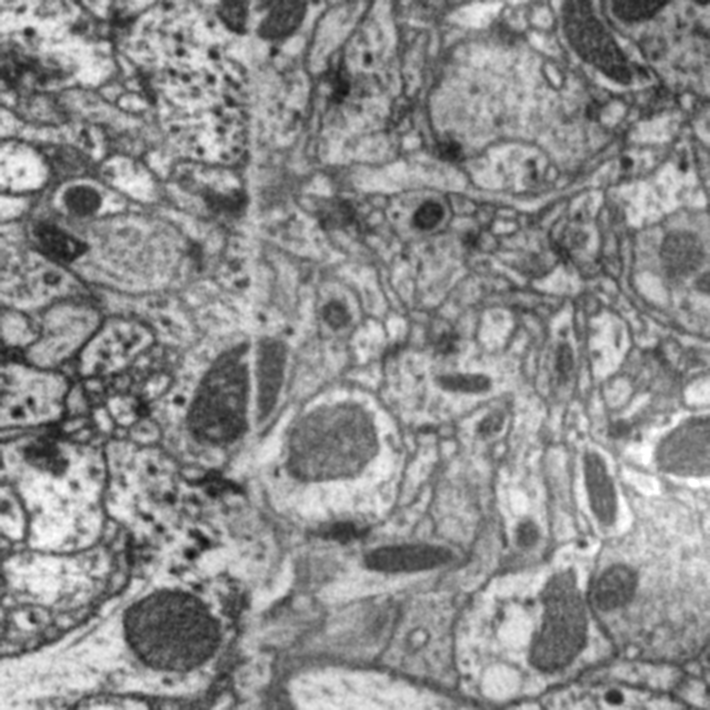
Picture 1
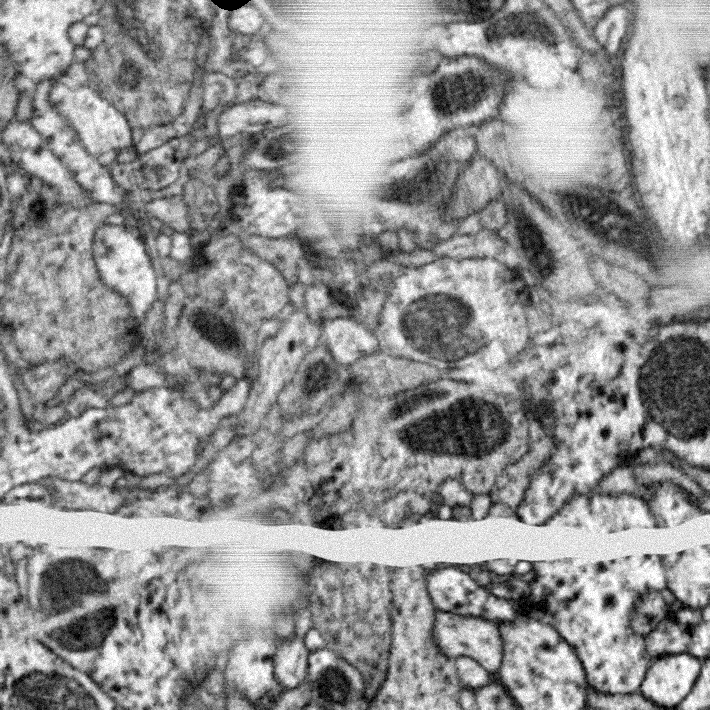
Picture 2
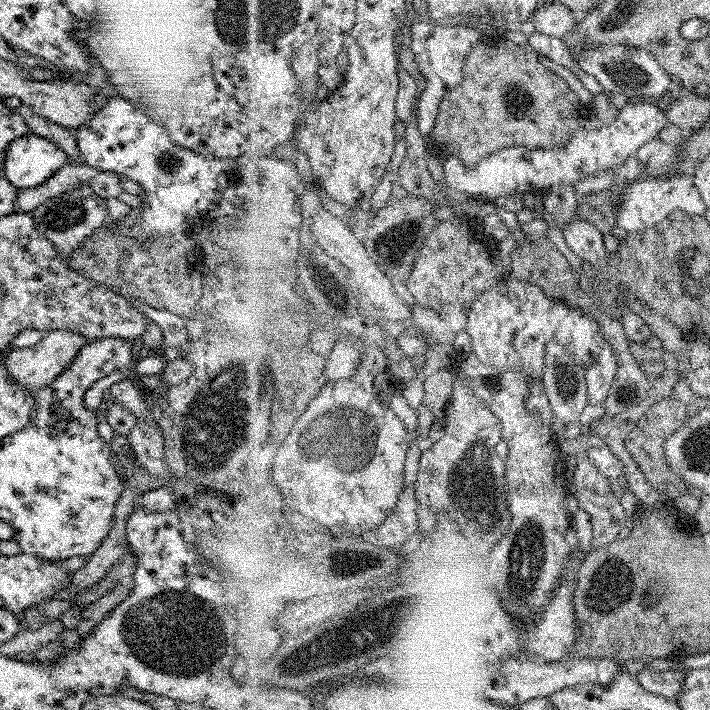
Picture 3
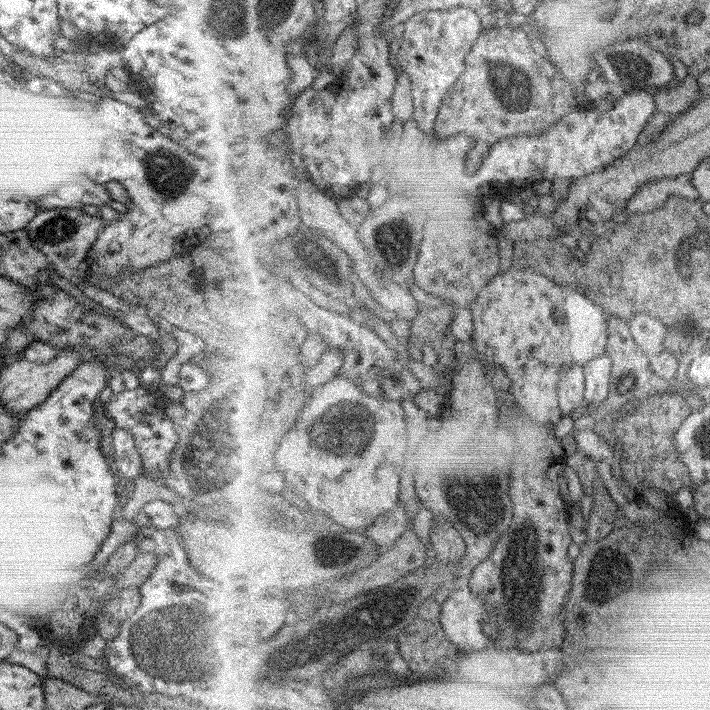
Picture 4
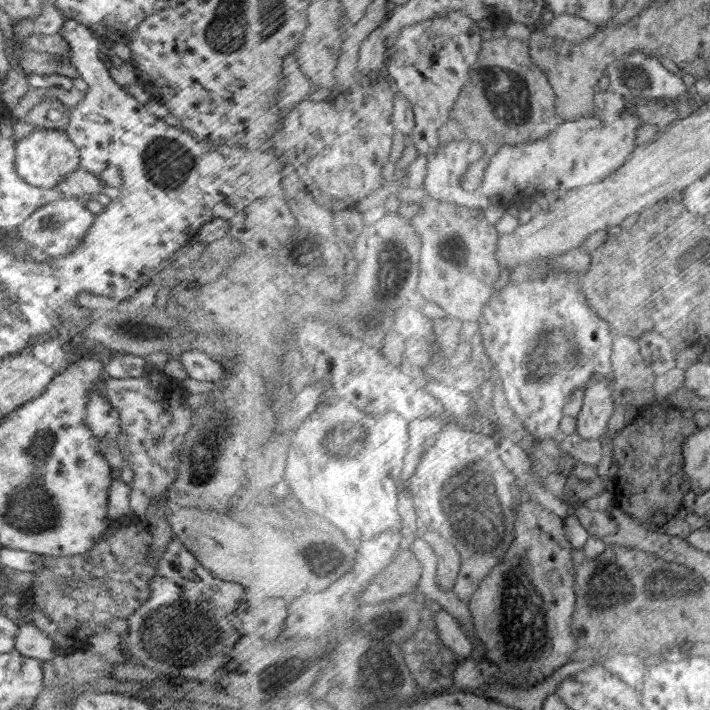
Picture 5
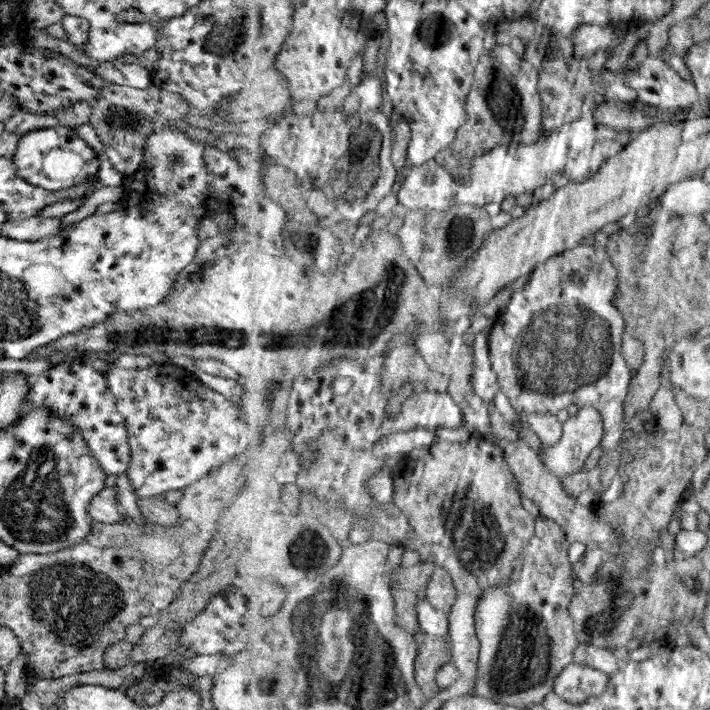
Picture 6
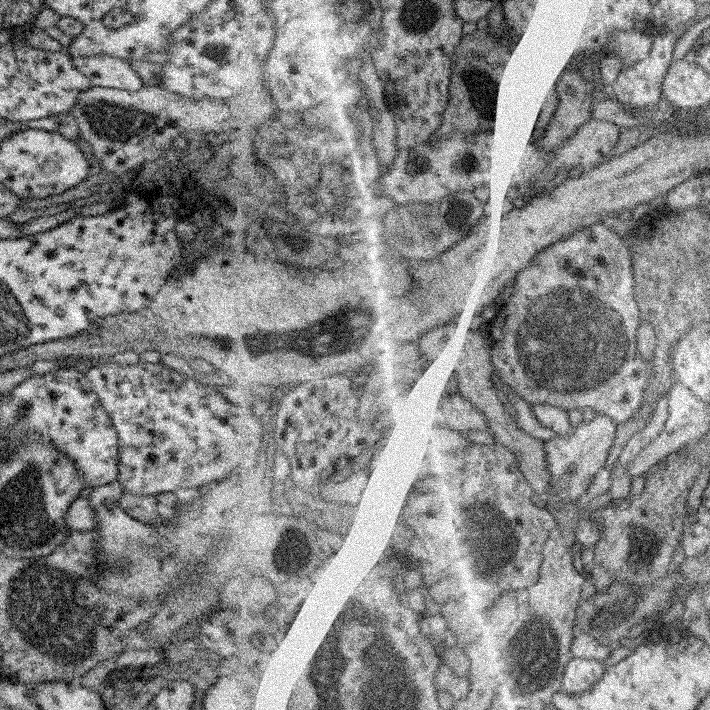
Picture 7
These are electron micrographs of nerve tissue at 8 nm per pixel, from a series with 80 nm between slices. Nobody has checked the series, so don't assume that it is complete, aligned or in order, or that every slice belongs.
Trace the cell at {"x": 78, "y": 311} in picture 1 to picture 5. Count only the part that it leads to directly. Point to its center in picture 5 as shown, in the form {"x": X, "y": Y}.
{"x": 17, "y": 379}

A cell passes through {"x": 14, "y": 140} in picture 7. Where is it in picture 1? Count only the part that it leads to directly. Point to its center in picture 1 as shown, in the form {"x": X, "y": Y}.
{"x": 13, "y": 167}

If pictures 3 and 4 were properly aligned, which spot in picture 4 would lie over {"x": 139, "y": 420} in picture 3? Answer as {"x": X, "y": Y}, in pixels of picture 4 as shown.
{"x": 140, "y": 430}

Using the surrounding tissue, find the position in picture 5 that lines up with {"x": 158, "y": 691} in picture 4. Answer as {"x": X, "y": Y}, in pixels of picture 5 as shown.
{"x": 157, "y": 681}

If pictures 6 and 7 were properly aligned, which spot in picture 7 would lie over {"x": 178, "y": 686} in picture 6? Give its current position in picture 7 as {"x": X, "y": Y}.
{"x": 165, "y": 689}

